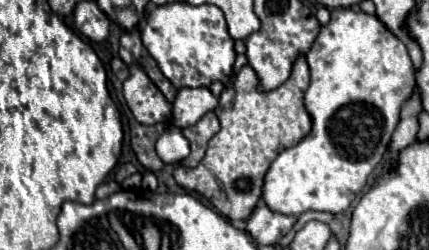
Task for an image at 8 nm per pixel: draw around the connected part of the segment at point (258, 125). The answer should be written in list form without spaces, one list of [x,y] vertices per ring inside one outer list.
[[[298,56],[292,64],[290,78],[270,92],[260,92],[252,66],[242,66],[234,82],[218,98],[216,116],[220,120],[220,132],[210,140],[208,152],[196,168],[174,168],[176,182],[188,191],[202,194],[230,220],[246,220],[262,194],[262,182],[272,160],[282,150],[296,146],[312,128],[312,118],[304,108],[304,90],[308,84],[310,70],[304,56]]]

